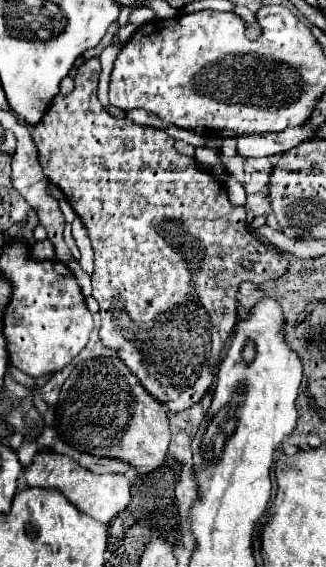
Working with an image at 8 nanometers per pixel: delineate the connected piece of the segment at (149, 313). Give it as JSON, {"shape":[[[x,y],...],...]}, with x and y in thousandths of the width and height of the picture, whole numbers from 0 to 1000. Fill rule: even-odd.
{"shape":[[[279,102],[279,106],[255,109],[236,120],[224,162],[206,166],[206,169],[169,169],[156,190],[138,198],[120,222],[107,222],[95,229],[95,243],[101,243],[107,257],[113,257],[120,289],[132,293],[138,310],[150,314],[150,321],[163,321],[175,332],[187,332],[206,356],[224,363],[236,381],[255,388],[255,395],[267,402],[267,413],[279,420],[285,444],[291,444],[291,480],[279,483],[279,501],[285,501],[285,526],[310,540],[310,547],[304,547],[304,554],[310,554],[304,596],[310,596],[316,610],[359,621],[371,638],[426,667],[433,681],[451,684],[451,691],[512,720],[512,727],[549,730],[549,727],[586,720],[592,713],[604,713],[641,691],[641,684],[653,677],[653,660],[660,660],[660,649],[666,649],[666,642],[678,635],[678,621],[684,621],[684,614],[696,607],[696,596],[709,593],[709,582],[727,571],[727,511],[733,511],[733,501],[752,497],[752,494],[770,494],[782,501],[807,501],[819,494],[862,490],[887,476],[887,459],[868,451],[868,444],[856,444],[831,430],[813,430],[794,416],[770,413],[770,406],[758,402],[752,367],[721,363],[702,353],[690,325],[660,317],[647,307],[604,300],[598,279],[549,272],[531,261],[537,247],[512,233],[500,233],[488,226],[463,226],[463,222],[408,219],[390,208],[347,208],[316,190],[316,183],[298,176],[304,131],[310,131],[304,102]],[[739,455],[764,455],[782,466],[782,473],[776,476],[745,476],[739,466],[733,466]]]}

